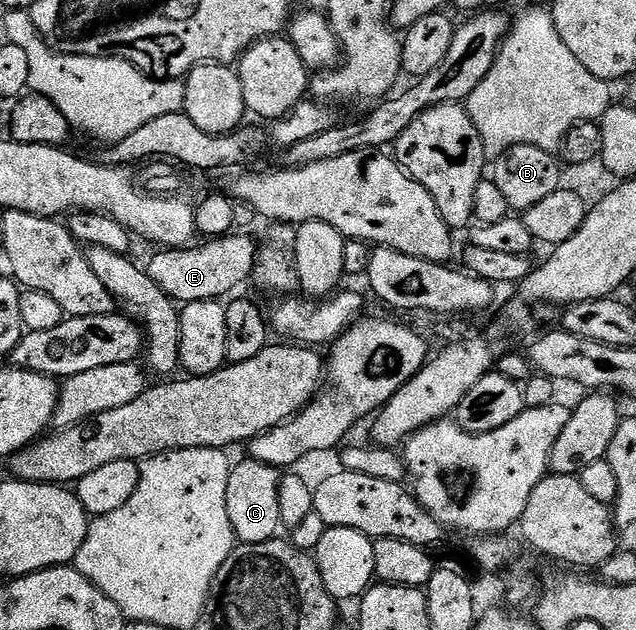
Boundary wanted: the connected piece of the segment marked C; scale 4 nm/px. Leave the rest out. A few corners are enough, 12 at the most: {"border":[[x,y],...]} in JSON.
{"border":[[244,460],[227,480],[236,541],[271,542],[282,529],[276,466]]}

